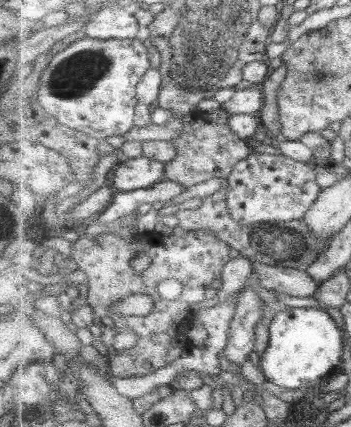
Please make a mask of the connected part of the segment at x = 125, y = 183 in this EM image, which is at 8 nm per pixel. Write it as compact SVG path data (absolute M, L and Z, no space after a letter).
M142 156L120 163L114 173L113 187L118 192L146 189L165 180L165 164Z

